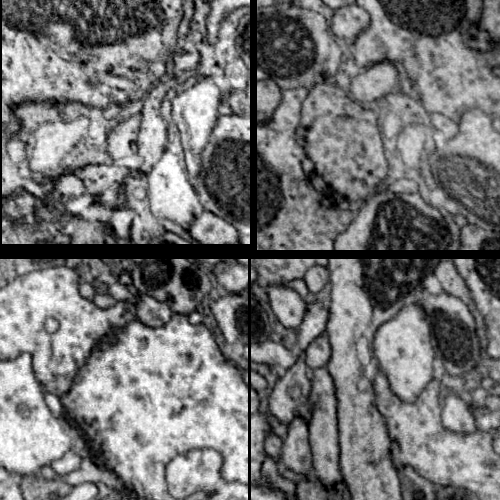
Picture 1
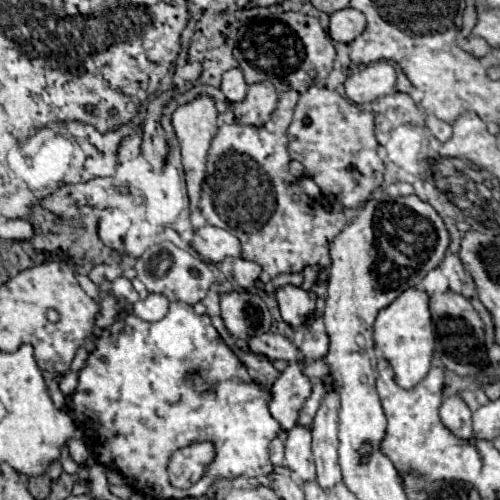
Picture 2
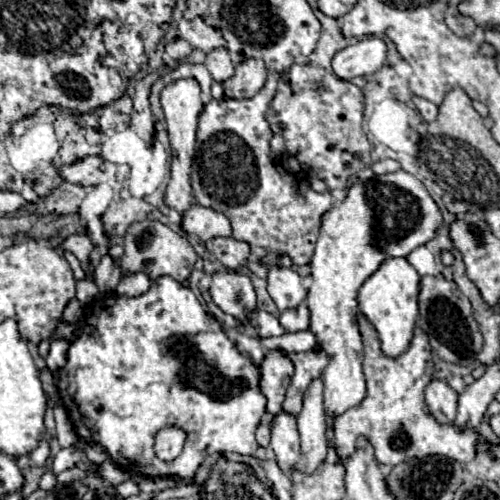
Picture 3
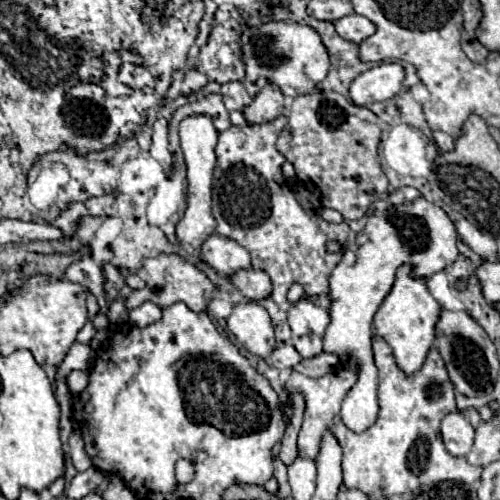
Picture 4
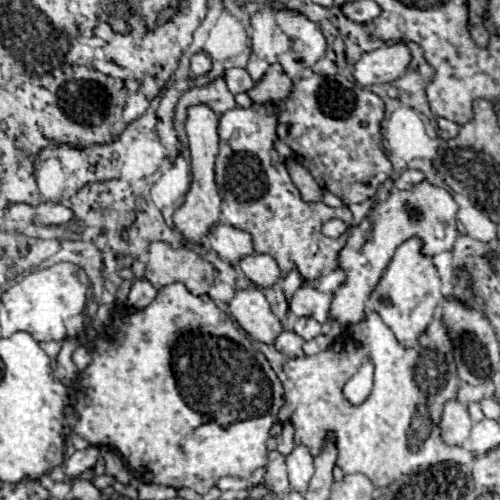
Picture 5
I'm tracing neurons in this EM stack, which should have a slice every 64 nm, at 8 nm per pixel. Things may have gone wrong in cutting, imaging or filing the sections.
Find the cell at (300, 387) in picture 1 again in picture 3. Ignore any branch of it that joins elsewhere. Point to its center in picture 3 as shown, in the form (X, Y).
(276, 373)

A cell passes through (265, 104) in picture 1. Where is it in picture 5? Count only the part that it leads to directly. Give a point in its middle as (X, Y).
(276, 88)

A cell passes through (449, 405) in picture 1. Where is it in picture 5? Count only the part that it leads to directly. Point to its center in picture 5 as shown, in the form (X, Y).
(456, 423)

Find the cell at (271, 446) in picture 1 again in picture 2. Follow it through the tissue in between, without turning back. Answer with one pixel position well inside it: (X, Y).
(277, 449)

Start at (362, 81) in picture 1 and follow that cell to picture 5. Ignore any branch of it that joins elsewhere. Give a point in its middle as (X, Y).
(385, 66)

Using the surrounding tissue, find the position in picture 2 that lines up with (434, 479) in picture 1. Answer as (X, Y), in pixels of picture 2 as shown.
(434, 471)

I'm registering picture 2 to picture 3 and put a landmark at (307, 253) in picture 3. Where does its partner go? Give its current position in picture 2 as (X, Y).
(322, 278)

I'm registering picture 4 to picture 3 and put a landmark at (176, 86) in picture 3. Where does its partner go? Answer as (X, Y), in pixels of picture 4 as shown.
(191, 112)

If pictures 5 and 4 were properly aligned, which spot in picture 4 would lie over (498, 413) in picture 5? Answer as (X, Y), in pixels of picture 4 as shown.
(499, 431)

